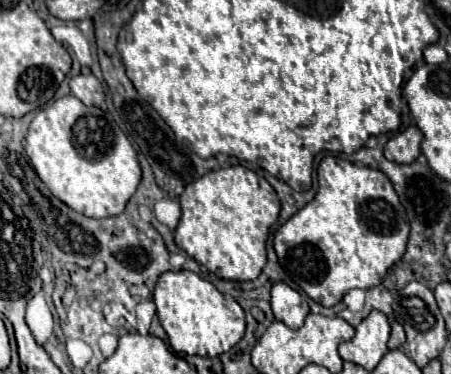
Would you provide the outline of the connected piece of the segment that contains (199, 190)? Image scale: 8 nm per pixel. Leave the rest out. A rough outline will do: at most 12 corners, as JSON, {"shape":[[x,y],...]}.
{"shape":[[241,165],[179,197],[175,243],[221,279],[253,281],[279,217]]}

